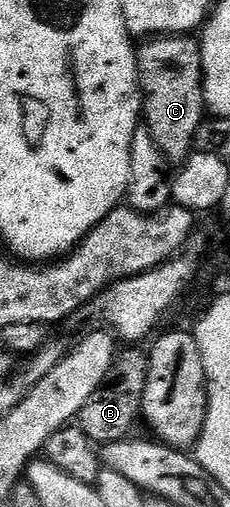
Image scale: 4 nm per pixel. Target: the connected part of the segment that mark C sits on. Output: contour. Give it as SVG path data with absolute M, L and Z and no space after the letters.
M186 34L149 36L139 43L136 67L140 77L143 125L168 161L182 164L194 153L196 133L206 117L199 41Z

